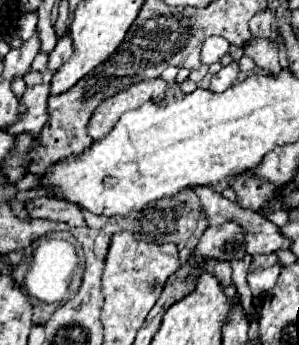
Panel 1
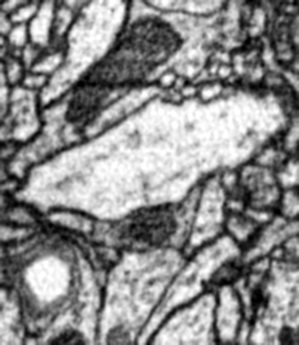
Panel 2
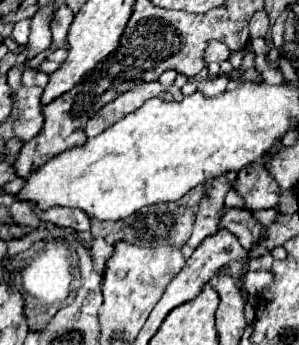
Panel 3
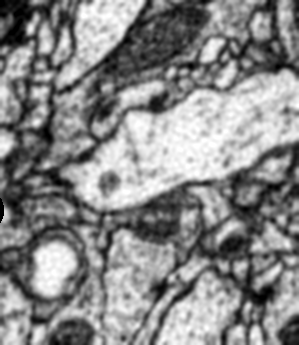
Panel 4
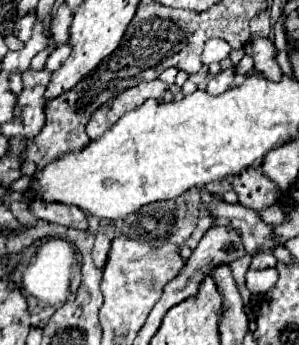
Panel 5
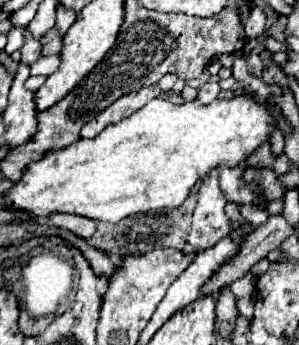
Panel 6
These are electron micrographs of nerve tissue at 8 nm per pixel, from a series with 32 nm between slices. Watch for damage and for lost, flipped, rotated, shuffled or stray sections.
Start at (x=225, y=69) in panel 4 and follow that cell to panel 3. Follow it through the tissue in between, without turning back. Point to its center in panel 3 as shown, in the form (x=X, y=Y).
(x=213, y=88)

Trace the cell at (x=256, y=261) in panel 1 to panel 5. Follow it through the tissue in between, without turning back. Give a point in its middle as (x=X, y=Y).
(x=262, y=261)

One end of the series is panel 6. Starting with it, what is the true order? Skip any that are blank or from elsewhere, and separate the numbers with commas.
6, 2, 3, 5, 1, 4

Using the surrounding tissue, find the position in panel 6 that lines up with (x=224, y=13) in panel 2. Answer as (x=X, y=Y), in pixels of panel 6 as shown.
(x=224, y=13)

